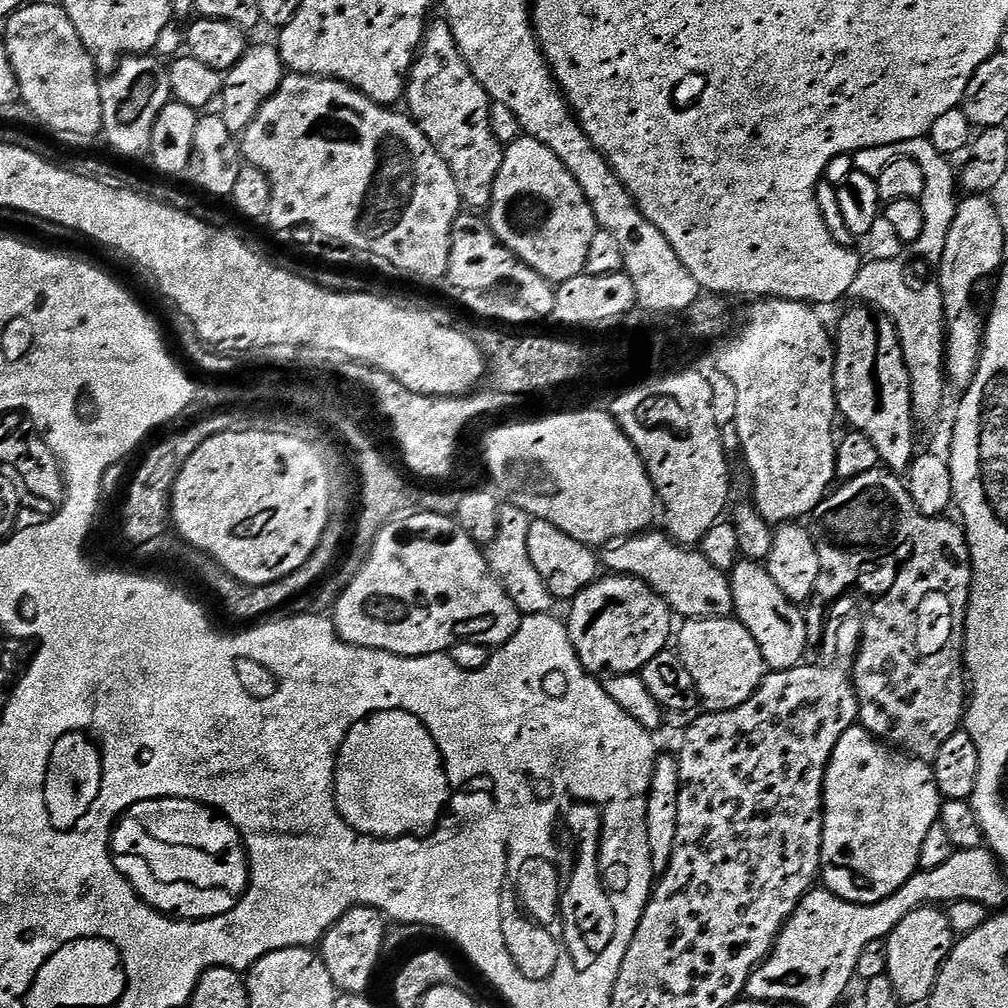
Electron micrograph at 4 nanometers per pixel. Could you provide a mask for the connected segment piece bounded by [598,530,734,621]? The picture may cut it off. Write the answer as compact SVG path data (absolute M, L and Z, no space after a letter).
M652 531L627 537L605 547L599 553L599 563L603 567L605 564L609 573L643 580L677 617L684 616L685 621L729 619L734 612L729 573L712 565L700 550L677 544L667 531Z

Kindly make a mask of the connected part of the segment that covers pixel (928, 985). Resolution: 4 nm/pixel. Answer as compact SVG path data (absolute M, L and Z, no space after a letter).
M925 906L906 914L887 936L888 976L897 997L905 1004L927 1001L940 977L940 969L954 947L954 933L947 915L939 907Z

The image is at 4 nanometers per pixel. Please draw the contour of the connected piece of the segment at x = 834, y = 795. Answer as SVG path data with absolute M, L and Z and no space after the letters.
M862 726L847 728L838 738L824 772L824 833L820 843L823 887L851 904L877 904L894 894L920 868L922 842L926 842L930 826L939 821L941 803L931 763L897 754Z

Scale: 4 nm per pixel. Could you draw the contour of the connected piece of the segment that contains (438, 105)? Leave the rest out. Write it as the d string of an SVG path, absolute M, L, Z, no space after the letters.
M433 19L424 31L424 43L408 71L407 115L419 124L422 134L435 146L458 186L458 194L469 209L487 209L492 203L494 182L504 161L505 145L492 129L493 101L472 76L467 62L454 42L447 19Z

